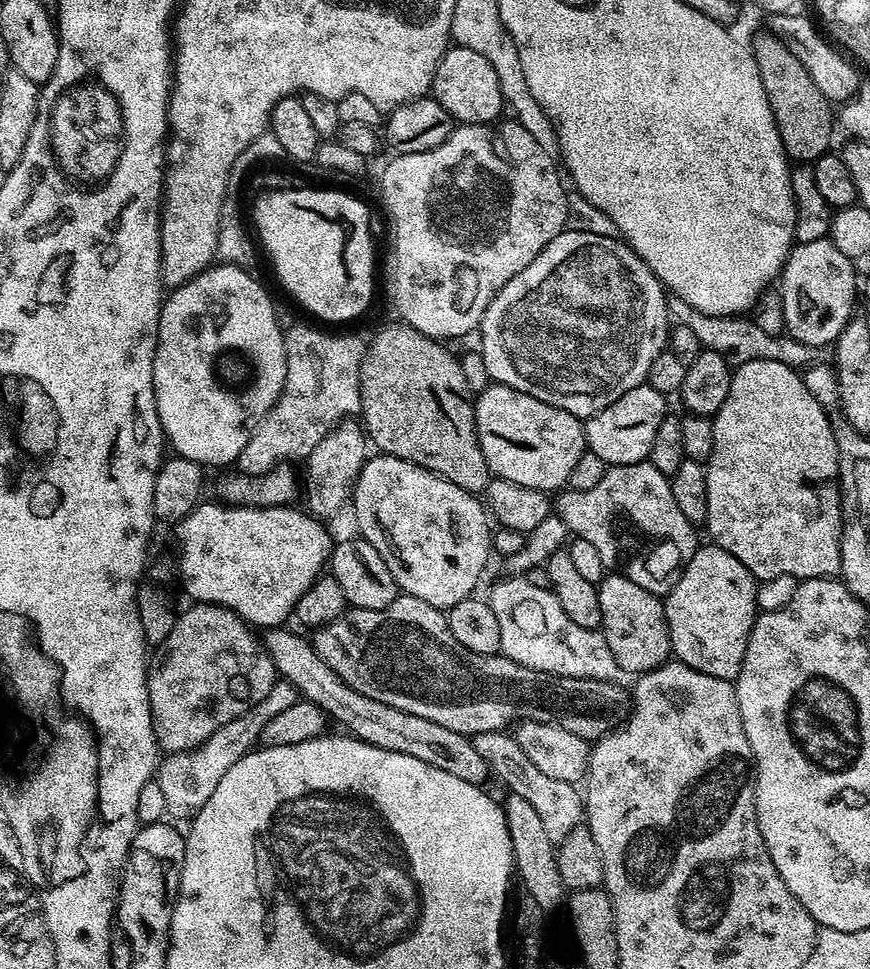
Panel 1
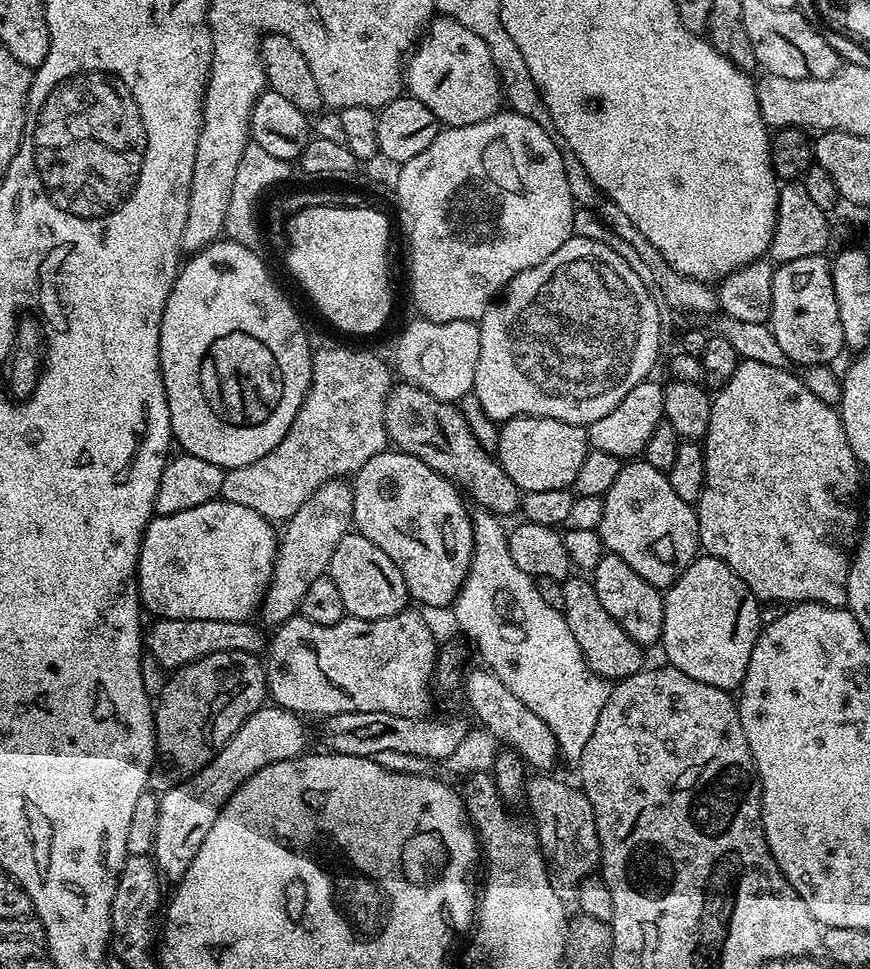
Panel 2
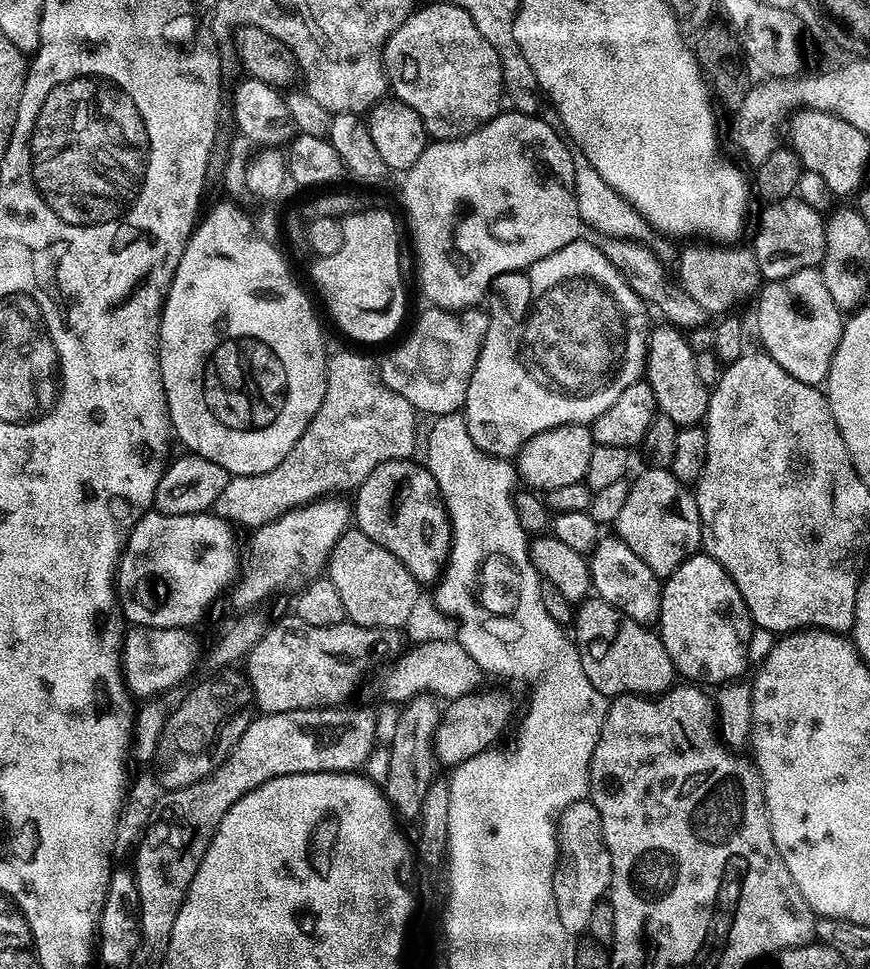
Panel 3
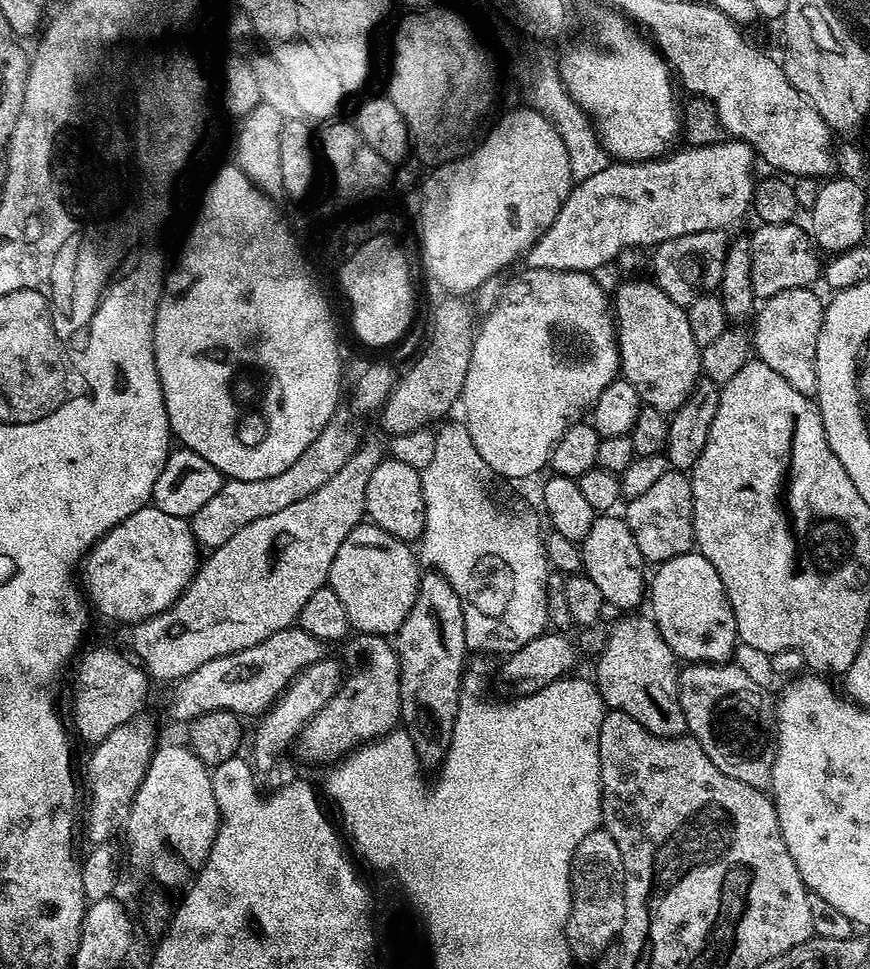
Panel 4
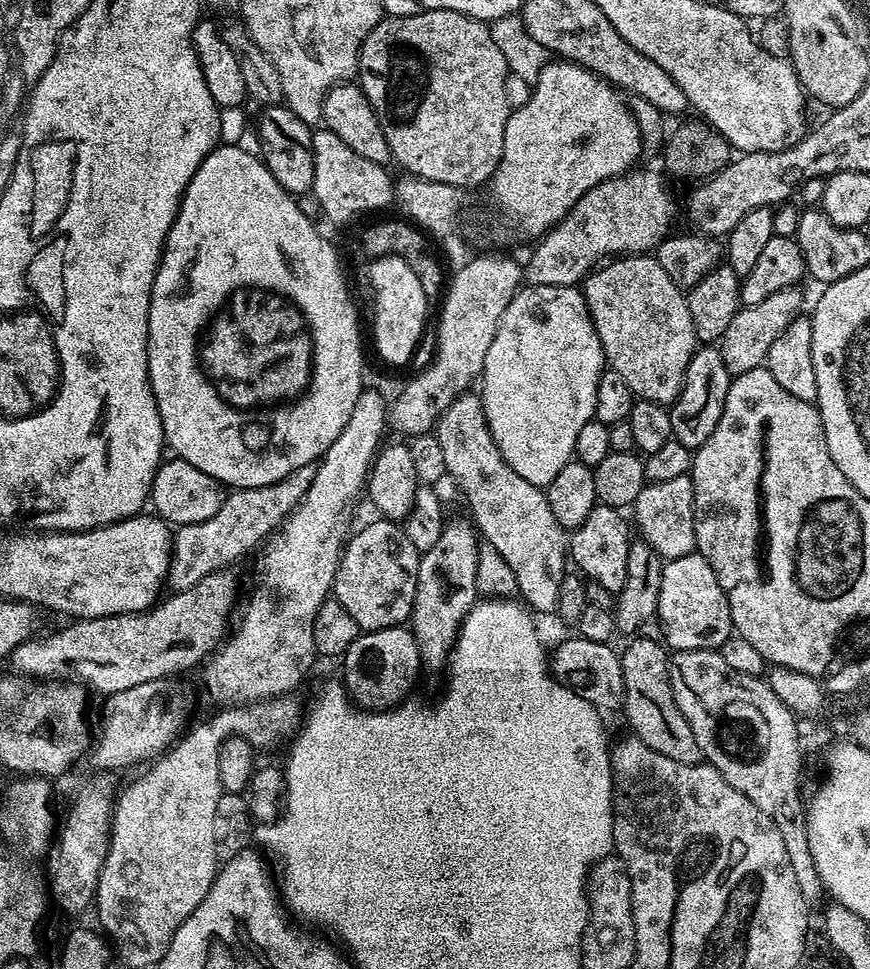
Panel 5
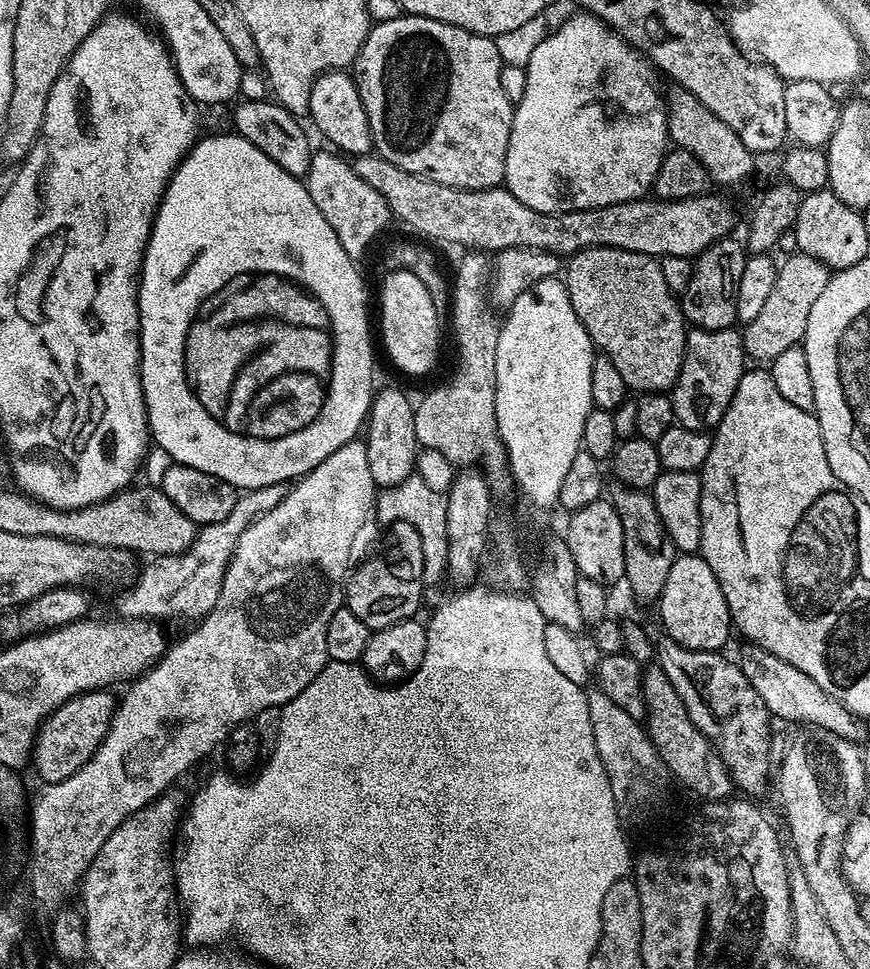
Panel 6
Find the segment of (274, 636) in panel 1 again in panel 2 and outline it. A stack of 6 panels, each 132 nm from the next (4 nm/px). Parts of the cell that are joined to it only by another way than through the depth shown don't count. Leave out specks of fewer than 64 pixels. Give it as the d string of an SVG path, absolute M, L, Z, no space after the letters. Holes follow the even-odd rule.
M161 617L153 621L153 626L146 634L146 648L148 648L155 660L167 670L175 670L182 665L192 664L206 654L220 652L244 652L252 655L263 653L266 648L266 636L260 632L259 628L252 625L251 621L236 621L222 619L166 619Z

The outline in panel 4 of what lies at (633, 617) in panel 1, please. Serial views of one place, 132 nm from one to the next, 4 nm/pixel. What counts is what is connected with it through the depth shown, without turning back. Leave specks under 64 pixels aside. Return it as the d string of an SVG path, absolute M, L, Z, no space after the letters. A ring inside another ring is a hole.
M600 514L590 526L590 534L579 541L580 563L583 575L588 576L602 592L605 605L624 610L636 610L646 600L646 561L642 550L638 550L638 542L634 542L634 534L627 520L620 514Z

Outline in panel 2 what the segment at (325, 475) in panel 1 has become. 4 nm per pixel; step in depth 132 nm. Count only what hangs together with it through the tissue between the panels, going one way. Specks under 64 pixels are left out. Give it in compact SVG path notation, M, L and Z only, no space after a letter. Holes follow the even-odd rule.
M332 480L329 484L323 484L283 525L282 535L278 540L276 550L276 562L272 565L272 581L268 583L268 589L264 600L258 609L269 629L275 630L287 622L300 611L302 597L306 595L306 589L325 575L330 566L330 557L334 555L334 546L342 542L342 538L353 527L352 523L352 484Z

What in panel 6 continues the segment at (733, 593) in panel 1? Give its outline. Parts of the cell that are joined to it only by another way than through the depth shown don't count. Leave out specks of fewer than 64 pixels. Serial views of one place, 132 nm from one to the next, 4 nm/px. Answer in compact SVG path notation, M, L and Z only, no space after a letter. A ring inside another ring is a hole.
M680 554L675 557L664 589L661 590L658 605L660 620L668 631L665 632L667 639L678 642L683 648L699 652L720 652L730 638L733 622L728 614L722 586L718 586L714 570L710 570L704 557L699 554Z

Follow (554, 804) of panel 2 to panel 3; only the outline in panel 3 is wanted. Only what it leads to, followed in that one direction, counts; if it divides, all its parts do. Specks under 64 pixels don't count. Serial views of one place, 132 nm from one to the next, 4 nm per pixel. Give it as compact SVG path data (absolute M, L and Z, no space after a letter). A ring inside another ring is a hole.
M585 798L571 804L558 818L558 843L563 859L568 859L572 872L558 870L554 874L554 902L558 906L558 918L562 926L573 938L588 932L594 910L609 895L612 887L612 863L610 862L610 850L606 850L606 842L602 838L602 818L598 818L598 810L592 804L591 799Z

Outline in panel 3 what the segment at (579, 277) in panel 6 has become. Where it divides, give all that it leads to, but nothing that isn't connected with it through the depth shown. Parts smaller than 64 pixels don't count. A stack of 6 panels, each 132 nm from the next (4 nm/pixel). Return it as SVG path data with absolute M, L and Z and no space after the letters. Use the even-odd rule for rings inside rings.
M660 322L648 333L648 359L646 379L654 398L659 415L670 418L681 426L696 426L708 414L708 393L710 388L698 376L697 353L692 351L687 335L675 325Z

